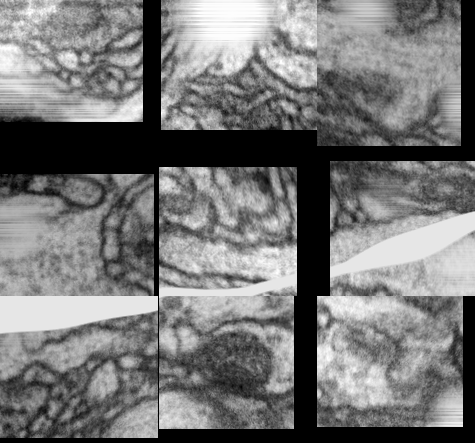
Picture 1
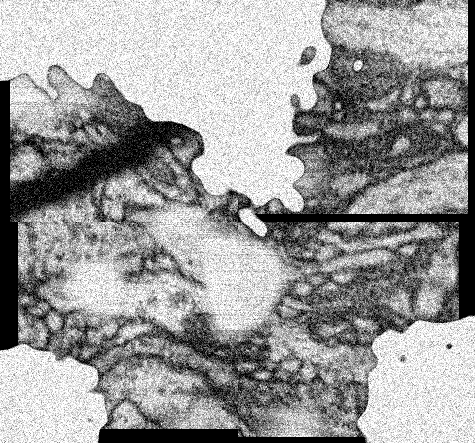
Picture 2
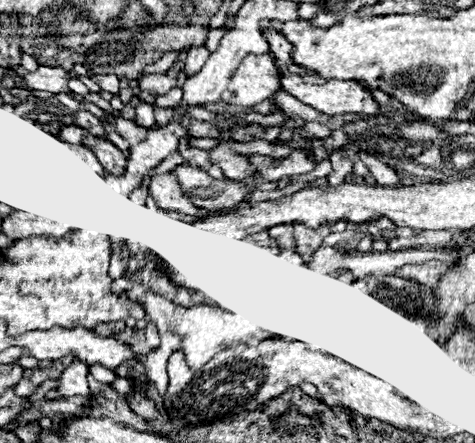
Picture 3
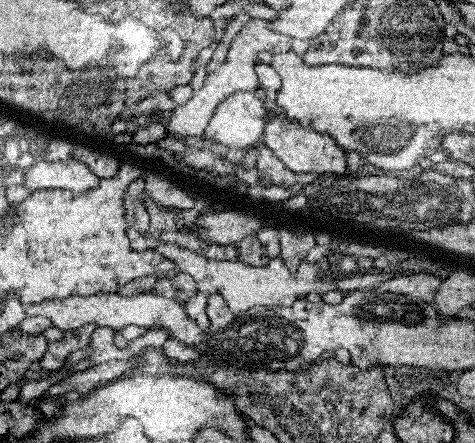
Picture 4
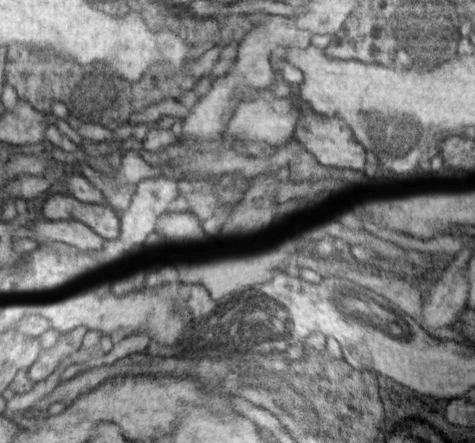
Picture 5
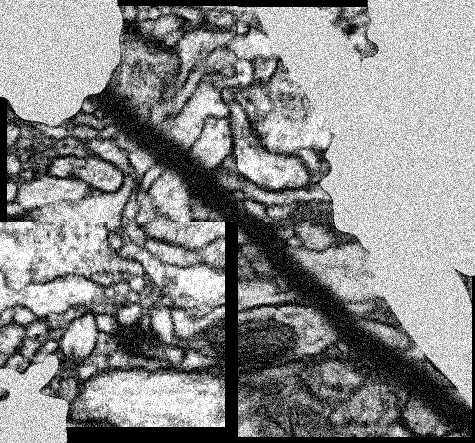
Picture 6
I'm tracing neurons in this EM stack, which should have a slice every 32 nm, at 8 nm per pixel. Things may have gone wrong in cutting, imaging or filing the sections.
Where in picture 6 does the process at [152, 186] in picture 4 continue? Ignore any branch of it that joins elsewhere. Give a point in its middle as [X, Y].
[171, 190]

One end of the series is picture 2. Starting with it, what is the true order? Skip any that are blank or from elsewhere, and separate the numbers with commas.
2, 5, 4, 3, 1, 6

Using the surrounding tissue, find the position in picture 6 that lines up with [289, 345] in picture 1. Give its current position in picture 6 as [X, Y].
[310, 317]

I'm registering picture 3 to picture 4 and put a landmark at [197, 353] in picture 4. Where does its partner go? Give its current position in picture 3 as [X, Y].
[154, 412]

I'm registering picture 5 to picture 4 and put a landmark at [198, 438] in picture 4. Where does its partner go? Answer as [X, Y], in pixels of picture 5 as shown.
[182, 432]

